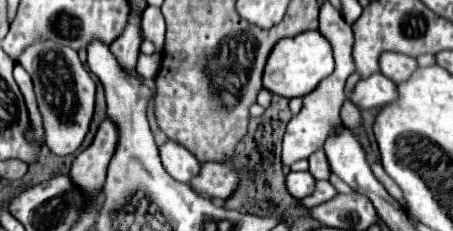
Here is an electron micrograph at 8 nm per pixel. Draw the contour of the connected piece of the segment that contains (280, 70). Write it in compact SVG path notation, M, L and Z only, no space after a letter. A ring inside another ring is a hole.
M305 31L289 39L279 39L275 43L275 49L271 49L271 55L267 57L267 65L263 71L263 87L287 99L305 97L319 85L321 79L333 73L333 65L335 63L331 45L325 37L321 37L319 31Z

